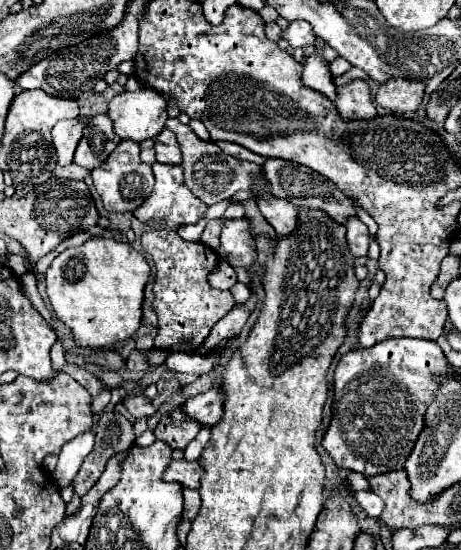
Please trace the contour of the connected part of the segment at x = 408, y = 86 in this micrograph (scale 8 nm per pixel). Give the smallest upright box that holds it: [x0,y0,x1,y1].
[376,78,424,114]

